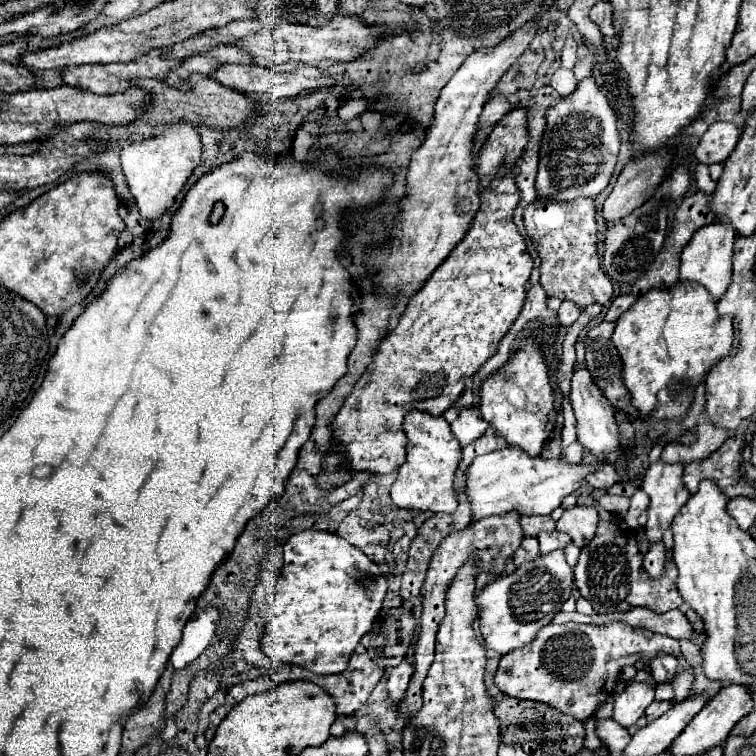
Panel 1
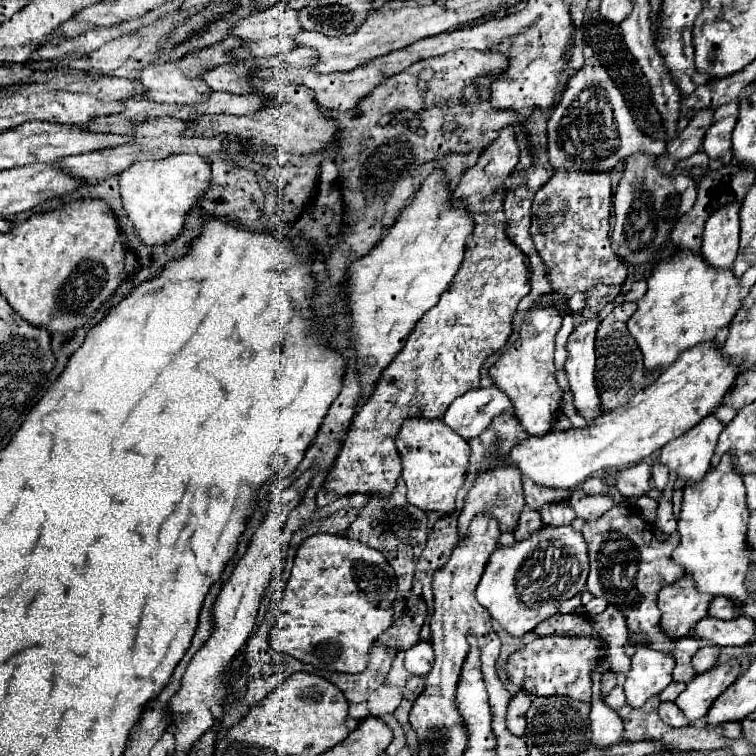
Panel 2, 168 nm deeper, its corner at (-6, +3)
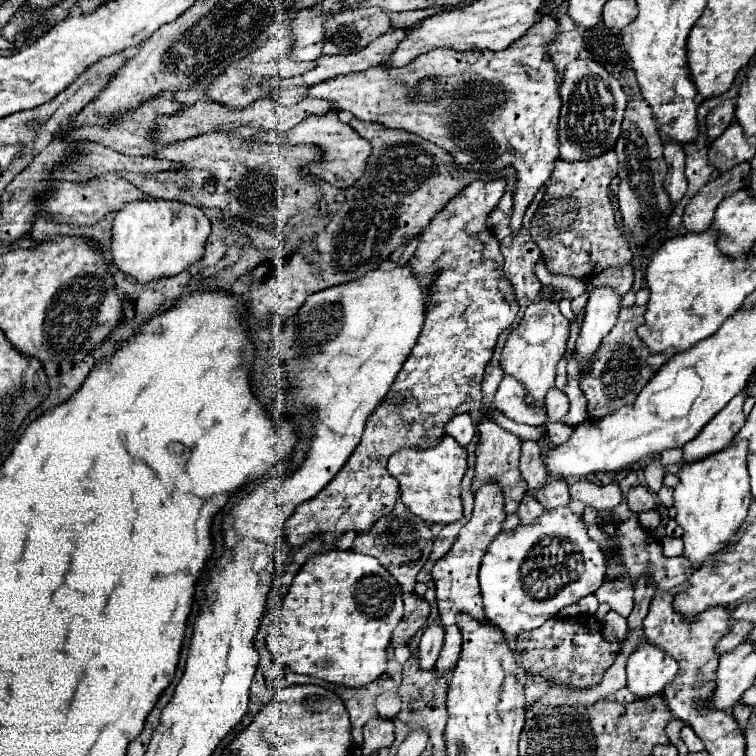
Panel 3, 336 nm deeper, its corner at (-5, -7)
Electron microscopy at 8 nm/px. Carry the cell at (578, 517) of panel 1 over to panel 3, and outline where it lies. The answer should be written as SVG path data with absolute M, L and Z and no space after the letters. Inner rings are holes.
M577 480L569 486L569 494L573 500L581 500L583 504L589 504L597 510L609 510L621 502L621 490L617 482L597 486L589 480Z

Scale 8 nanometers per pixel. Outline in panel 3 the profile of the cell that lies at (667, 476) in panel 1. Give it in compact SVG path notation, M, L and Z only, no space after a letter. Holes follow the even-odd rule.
M743 388L689 444L683 446L685 454L681 462L695 462L713 452L719 452L731 444L735 434L743 428L747 416L743 414L743 402L749 396L749 388Z

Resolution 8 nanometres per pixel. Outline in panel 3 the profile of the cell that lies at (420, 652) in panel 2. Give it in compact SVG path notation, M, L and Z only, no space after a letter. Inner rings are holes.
M439 620L431 622L423 636L421 636L421 644L419 644L419 662L423 668L433 668L437 658L439 658L439 652L443 648L443 640L445 640L445 628Z

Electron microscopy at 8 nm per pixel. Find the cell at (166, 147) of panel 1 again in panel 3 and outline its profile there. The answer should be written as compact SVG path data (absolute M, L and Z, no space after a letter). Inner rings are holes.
M177 200L133 202L115 216L111 264L115 264L123 274L139 284L171 278L203 258L209 234L211 222L203 208L187 206Z

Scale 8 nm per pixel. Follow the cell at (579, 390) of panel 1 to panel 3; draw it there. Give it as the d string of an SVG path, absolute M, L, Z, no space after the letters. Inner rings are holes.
M599 286L591 292L585 318L581 324L581 334L577 338L577 360L581 368L587 368L593 352L597 352L601 340L615 326L621 310L621 294L611 286Z

